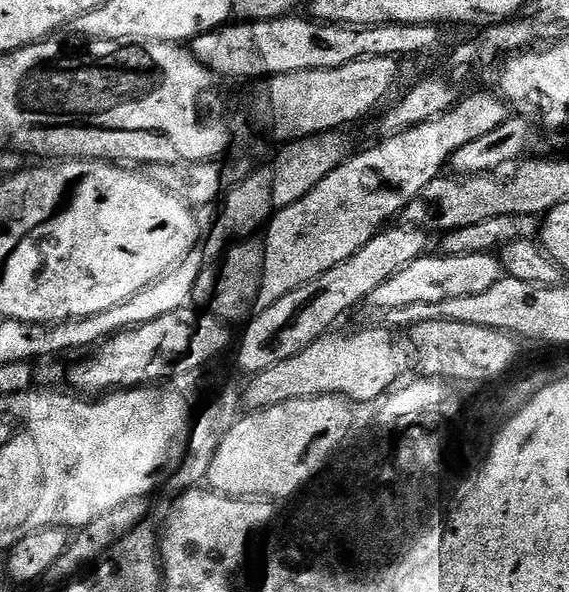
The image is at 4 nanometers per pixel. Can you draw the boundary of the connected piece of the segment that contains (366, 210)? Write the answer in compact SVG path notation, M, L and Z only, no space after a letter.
M497 91L491 92L474 92L471 96L466 96L458 105L447 107L444 114L440 114L436 118L432 118L426 122L414 124L410 128L405 128L403 132L396 132L387 135L386 140L379 142L375 148L370 148L367 152L362 152L359 156L343 159L342 164L336 170L332 170L332 174L328 174L320 181L317 186L308 194L304 194L304 198L300 198L292 206L288 206L284 210L280 210L271 220L259 231L257 234L251 235L249 238L243 239L241 242L235 243L221 257L222 269L218 272L218 281L214 284L214 276L210 270L204 270L198 279L197 291L203 292L204 295L210 296L214 292L214 297L211 298L209 307L213 309L217 315L223 318L231 318L230 316L242 316L253 313L255 309L263 309L272 306L272 302L280 302L280 298L284 298L284 294L288 294L292 290L296 290L296 286L300 286L304 282L308 282L312 278L316 278L322 272L332 270L332 266L336 266L340 262L344 262L348 258L352 258L352 254L356 254L359 250L367 244L373 236L377 236L383 228L391 223L393 216L397 217L408 206L408 202L412 202L412 198L416 198L416 194L420 194L420 190L424 190L424 186L428 186L428 182L432 182L437 176L443 175L445 166L453 157L456 150L460 150L460 146L468 146L468 142L476 142L476 138L484 138L484 134L492 134L492 130L496 130L504 123L505 120L511 119L512 108L507 101L503 100Z

